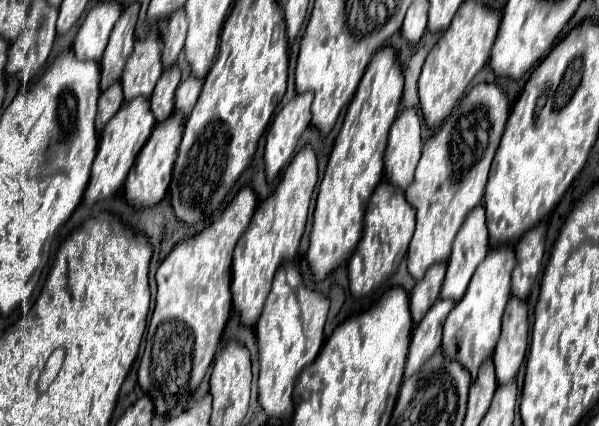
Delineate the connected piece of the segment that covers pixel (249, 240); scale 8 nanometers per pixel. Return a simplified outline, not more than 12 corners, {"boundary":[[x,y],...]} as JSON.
{"boundary":[[295,154],[233,254],[233,310],[253,328],[295,258],[317,184]]}

